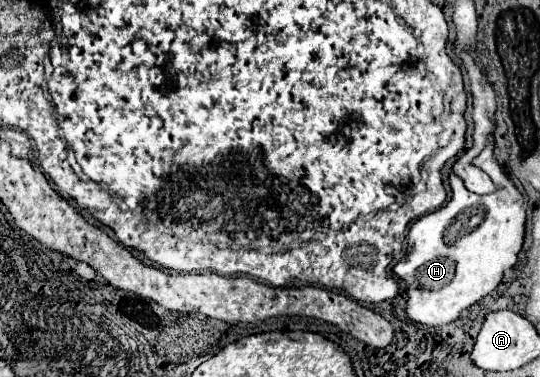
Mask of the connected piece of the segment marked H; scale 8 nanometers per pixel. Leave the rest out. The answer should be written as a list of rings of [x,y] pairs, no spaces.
[[[493,141],[473,163],[495,179],[497,189],[489,195],[469,193],[461,179],[451,173],[449,183],[453,195],[449,203],[411,225],[407,235],[409,253],[393,267],[395,277],[405,283],[405,315],[415,323],[439,327],[455,321],[463,309],[483,299],[501,283],[503,273],[517,263],[523,247],[523,199],[495,161]]]

